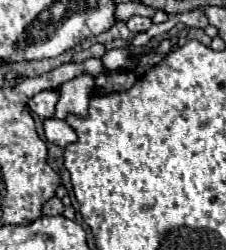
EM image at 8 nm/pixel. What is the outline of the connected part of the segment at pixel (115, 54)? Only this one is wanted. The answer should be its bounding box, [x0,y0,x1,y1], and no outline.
[101,49,133,71]

